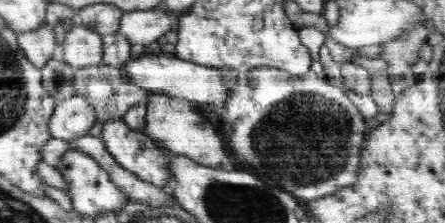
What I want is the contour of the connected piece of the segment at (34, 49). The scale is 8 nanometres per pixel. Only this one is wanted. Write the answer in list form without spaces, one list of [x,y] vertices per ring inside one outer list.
[[[47,24],[37,30],[19,33],[17,43],[25,53],[25,58],[39,69],[55,58],[54,55],[58,52],[55,31]]]

